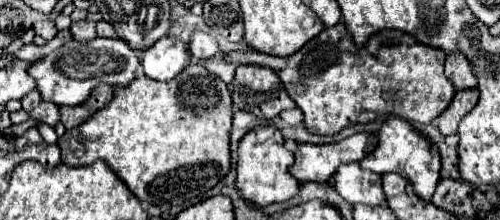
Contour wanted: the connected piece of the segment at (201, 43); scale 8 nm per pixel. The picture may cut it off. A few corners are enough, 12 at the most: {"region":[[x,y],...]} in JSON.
{"region":[[195,31],[189,53],[195,59],[211,59],[219,47],[207,33]]}

